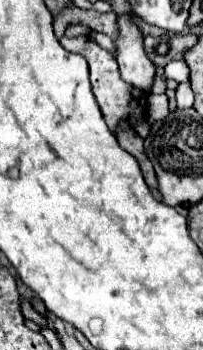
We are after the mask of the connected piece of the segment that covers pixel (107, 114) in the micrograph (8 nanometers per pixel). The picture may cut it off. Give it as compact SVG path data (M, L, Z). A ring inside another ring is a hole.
M78 36L78 38L72 38L72 40L70 40L70 38L60 38L60 42L64 44L66 50L76 52L76 54L80 54L80 56L84 56L84 58L88 60L92 92L94 92L94 96L96 96L96 100L98 100L98 106L100 106L100 110L102 110L102 116L104 116L108 128L114 130L116 124L118 124L120 120L124 120L124 122L128 122L142 138L146 138L146 134L148 134L148 130L150 130L148 124L146 124L146 118L144 118L144 114L146 114L146 102L144 102L144 100L146 100L146 94L140 92L140 90L136 90L134 86L126 84L126 82L120 78L116 60L114 60L106 50L102 50L98 44L94 44L88 36Z

